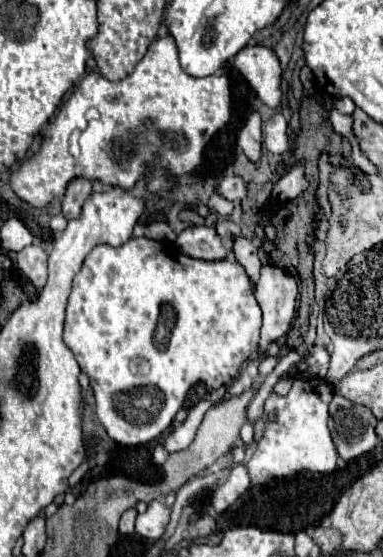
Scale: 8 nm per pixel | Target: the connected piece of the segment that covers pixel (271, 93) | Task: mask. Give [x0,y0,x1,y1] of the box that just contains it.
[234,47,282,107]

